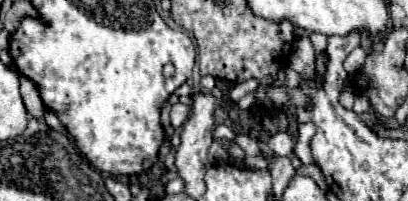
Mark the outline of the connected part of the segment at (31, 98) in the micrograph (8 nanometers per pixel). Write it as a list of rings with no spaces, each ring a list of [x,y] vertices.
[[[28,77],[20,79],[20,93],[22,93],[22,99],[24,99],[24,105],[26,105],[28,113],[40,121],[44,117],[46,107],[44,107],[44,103],[40,99],[40,93],[38,93],[36,85]]]

